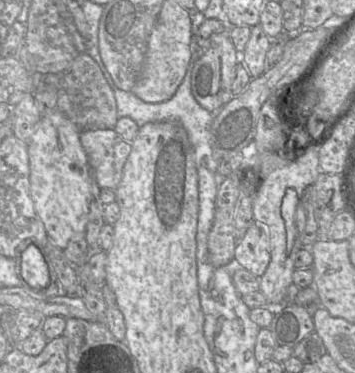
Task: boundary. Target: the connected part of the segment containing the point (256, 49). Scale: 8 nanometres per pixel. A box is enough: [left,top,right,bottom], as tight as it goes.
[240,24,271,78]

